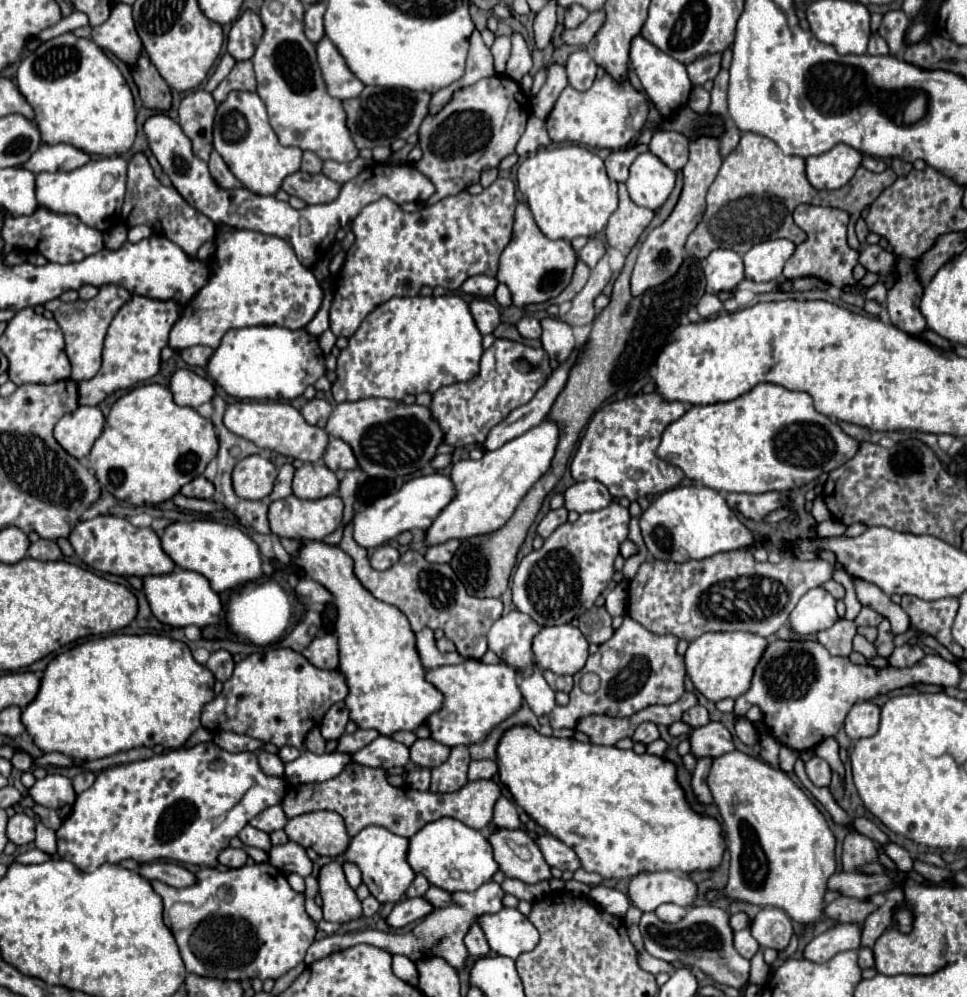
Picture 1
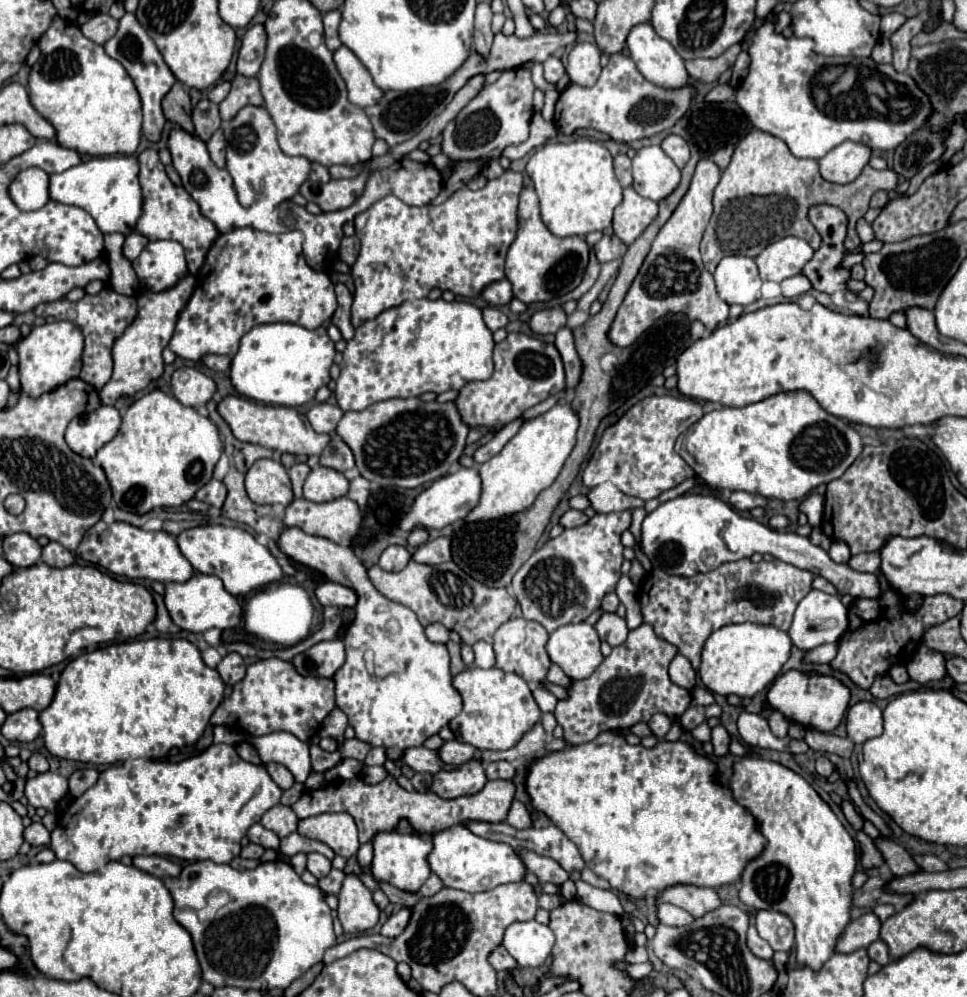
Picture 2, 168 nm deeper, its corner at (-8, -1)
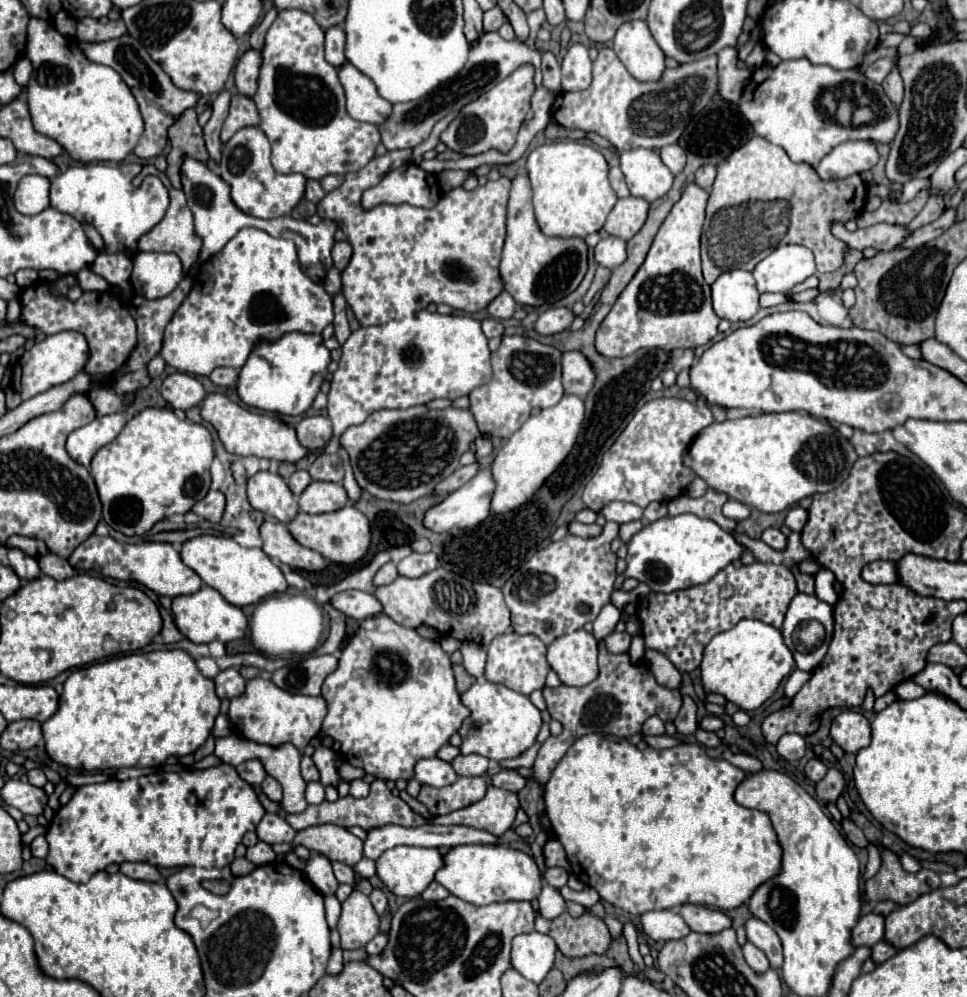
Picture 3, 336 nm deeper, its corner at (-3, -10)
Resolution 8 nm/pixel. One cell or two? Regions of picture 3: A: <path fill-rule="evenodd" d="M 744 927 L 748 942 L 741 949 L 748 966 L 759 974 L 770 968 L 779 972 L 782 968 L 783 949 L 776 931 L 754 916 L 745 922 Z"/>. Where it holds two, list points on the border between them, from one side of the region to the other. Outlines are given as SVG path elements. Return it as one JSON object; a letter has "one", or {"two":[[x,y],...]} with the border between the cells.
{"A":{"two":[[748,942],[753,943],[765,955],[771,967]]}}

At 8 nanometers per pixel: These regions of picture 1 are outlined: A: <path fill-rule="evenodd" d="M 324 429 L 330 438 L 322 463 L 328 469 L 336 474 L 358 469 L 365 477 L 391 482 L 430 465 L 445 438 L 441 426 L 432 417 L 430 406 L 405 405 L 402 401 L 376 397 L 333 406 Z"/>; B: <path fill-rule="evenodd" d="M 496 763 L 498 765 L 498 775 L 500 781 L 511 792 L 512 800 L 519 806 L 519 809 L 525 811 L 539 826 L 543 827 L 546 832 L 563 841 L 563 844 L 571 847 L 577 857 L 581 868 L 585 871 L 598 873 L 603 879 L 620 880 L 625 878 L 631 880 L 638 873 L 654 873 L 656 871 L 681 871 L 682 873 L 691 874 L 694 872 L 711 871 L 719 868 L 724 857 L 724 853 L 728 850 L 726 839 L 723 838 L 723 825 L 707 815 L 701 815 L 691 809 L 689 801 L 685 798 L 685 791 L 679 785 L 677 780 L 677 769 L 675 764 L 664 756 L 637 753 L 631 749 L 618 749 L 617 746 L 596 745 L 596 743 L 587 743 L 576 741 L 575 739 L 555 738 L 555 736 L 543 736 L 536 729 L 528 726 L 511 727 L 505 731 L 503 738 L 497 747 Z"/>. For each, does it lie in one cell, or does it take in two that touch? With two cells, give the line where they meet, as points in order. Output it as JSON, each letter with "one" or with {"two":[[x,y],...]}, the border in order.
{"A":{"two":[[330,436],[336,436],[350,446],[357,468]]},"B":"one"}

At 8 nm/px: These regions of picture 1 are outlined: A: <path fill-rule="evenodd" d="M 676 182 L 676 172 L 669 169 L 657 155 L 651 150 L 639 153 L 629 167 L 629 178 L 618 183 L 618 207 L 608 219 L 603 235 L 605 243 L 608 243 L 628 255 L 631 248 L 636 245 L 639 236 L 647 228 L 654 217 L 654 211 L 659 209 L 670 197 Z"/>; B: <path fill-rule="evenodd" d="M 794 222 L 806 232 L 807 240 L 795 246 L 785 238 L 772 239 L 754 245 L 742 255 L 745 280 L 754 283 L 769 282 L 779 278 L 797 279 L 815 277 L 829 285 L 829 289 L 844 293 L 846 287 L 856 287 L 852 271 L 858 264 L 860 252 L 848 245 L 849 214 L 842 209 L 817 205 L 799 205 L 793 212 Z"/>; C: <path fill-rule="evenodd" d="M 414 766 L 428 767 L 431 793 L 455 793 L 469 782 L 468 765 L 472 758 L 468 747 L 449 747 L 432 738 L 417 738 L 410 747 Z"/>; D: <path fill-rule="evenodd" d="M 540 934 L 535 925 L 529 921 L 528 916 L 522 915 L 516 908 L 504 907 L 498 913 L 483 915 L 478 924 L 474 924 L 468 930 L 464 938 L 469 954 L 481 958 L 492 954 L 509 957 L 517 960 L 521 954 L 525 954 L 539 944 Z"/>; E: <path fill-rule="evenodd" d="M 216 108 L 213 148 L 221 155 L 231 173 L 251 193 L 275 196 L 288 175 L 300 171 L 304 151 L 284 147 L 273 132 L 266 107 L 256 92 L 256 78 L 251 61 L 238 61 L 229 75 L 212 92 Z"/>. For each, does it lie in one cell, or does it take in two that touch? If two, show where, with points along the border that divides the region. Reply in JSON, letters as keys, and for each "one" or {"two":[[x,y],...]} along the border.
{"A":{"two":[[624,182],[628,196],[636,204],[645,206],[653,212]]},"B":{"two":[[796,246],[783,265],[782,277]]},"C":{"two":[[452,748],[445,760],[429,769]]},"D":{"two":[[478,923],[485,938],[492,953]]},"E":{"two":[[255,92],[233,90],[226,96],[225,100],[214,105]]}}

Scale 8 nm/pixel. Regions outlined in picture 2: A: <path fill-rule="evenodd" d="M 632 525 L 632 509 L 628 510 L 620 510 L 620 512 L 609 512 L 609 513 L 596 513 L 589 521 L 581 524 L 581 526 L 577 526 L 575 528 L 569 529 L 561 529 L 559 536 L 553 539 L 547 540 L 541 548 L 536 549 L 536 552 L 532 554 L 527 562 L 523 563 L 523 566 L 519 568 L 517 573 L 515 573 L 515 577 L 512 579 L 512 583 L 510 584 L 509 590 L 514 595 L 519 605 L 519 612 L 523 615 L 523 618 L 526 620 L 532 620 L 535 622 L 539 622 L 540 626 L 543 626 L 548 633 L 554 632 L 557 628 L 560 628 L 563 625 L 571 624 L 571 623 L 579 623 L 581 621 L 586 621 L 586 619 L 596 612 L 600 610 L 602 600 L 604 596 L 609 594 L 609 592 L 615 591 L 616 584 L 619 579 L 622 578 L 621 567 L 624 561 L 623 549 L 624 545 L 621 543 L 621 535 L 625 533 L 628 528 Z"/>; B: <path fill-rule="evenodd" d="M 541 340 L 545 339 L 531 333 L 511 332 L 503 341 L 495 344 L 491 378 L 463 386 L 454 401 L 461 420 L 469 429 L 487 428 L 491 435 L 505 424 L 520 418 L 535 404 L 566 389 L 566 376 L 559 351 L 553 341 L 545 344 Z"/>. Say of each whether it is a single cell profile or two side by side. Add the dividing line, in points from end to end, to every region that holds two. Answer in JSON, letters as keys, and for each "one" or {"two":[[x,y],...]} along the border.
{"A":"one","B":"one"}

